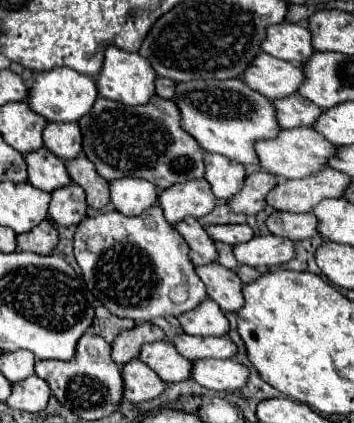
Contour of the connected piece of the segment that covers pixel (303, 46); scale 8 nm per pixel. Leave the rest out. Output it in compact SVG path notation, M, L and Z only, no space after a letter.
M282 22L276 26L268 26L266 32L268 32L268 36L262 42L264 52L268 52L276 58L306 64L310 54L314 54L312 34L308 28L304 28L300 24Z

